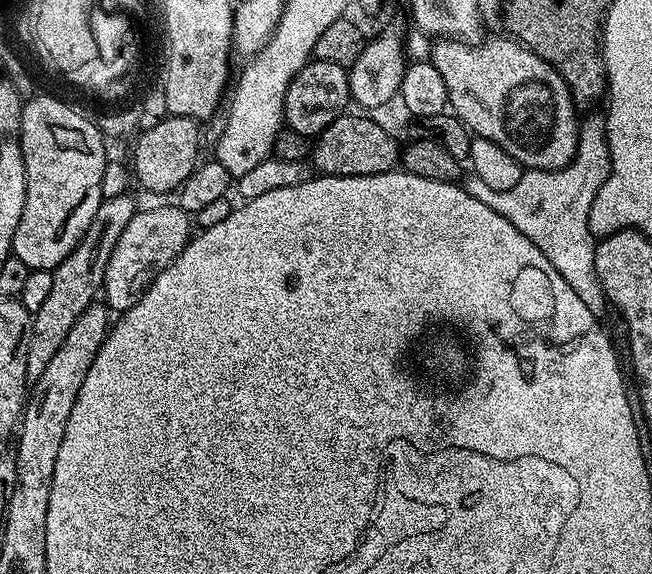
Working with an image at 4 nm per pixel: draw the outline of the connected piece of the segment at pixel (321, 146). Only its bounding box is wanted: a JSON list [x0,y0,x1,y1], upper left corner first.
[310,115,402,176]

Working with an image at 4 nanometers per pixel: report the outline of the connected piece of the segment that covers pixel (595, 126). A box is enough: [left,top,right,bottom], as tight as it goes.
[462,115,612,317]

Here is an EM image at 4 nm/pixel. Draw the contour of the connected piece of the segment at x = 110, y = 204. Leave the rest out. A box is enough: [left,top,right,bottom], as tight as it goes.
[26,194,138,382]

